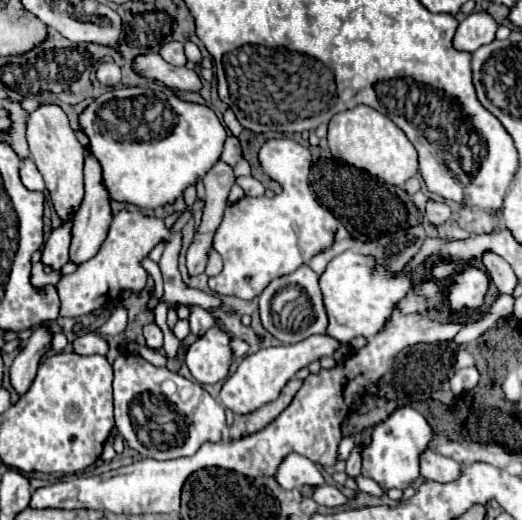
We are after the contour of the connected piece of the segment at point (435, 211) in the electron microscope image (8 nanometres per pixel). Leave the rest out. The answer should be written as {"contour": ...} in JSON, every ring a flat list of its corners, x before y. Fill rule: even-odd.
{"contour":[[429,200,427,208,425,208,425,214,427,214,429,222,439,226,439,224,443,224,451,218,451,208,443,200]]}

